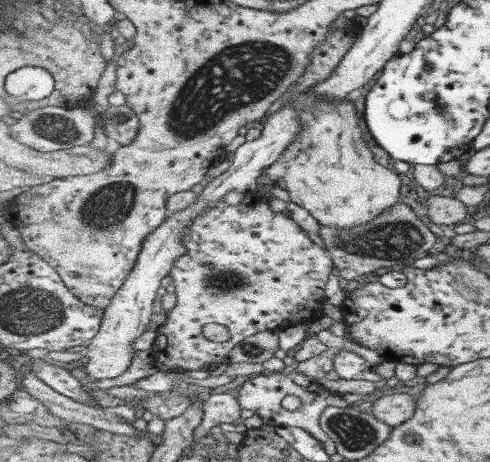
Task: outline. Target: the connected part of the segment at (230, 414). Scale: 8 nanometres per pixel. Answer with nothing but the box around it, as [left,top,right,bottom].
[194,391,243,438]

